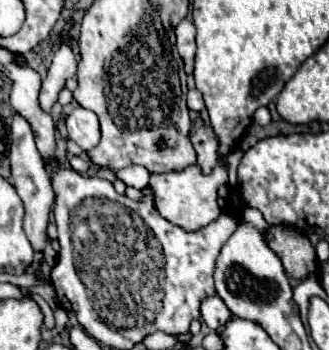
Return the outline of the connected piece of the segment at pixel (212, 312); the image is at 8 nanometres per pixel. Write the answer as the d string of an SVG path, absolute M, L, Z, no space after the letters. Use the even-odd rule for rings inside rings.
M211 295L209 299L201 301L201 319L207 323L207 327L219 331L231 319L231 311L219 295Z

